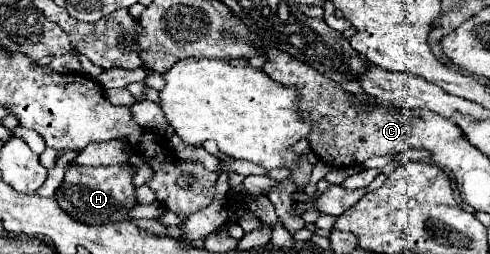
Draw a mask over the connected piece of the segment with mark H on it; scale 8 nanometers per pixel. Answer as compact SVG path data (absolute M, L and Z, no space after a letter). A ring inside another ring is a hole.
M128 163L112 167L68 167L64 183L54 197L58 197L58 203L62 209L66 209L66 213L70 213L70 217L88 225L104 225L110 221L130 219L128 211L136 207L136 189L132 185L132 177L134 169L128 167Z

